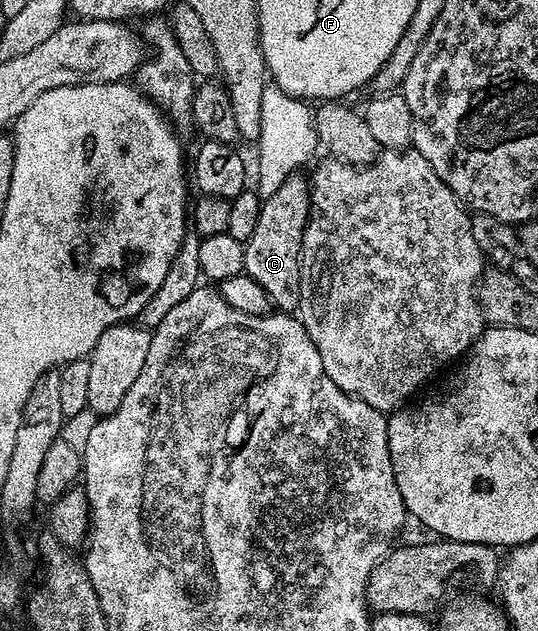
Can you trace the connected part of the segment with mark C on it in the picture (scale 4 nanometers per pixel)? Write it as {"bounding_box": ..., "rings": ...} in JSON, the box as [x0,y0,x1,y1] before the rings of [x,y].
{"bounding_box":[244,176,310,314],"rings":[[[300,176],[286,179],[274,195],[263,198],[254,235],[244,242],[244,272],[262,287],[273,310],[287,314],[300,307],[300,248],[310,204],[309,178]]]}

